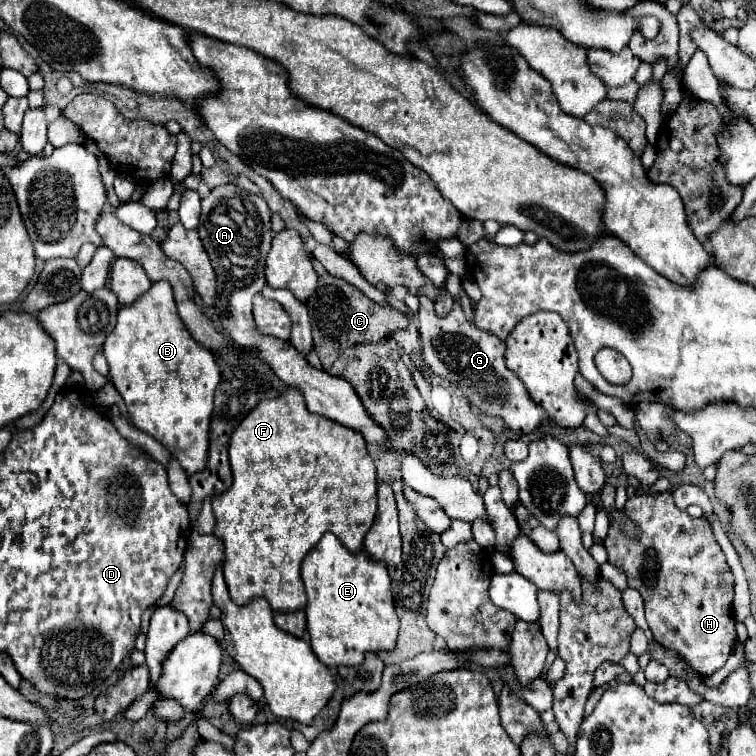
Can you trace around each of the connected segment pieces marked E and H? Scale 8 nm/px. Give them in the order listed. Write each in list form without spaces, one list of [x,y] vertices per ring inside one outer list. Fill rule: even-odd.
[[[326,532],[322,540],[304,556],[300,568],[306,586],[306,628],[310,634],[310,646],[316,658],[326,666],[360,666],[366,652],[392,650],[398,636],[398,614],[390,592],[390,576],[384,564],[372,560],[364,550],[350,552],[332,534]]]
[[[670,492],[628,498],[622,512],[638,526],[642,536],[626,540],[622,526],[610,524],[604,540],[608,562],[620,566],[626,572],[628,586],[642,594],[654,640],[674,650],[696,674],[712,676],[726,664],[736,644],[736,620],[732,614],[734,576],[714,540],[710,522],[690,518],[686,510],[674,504]]]

